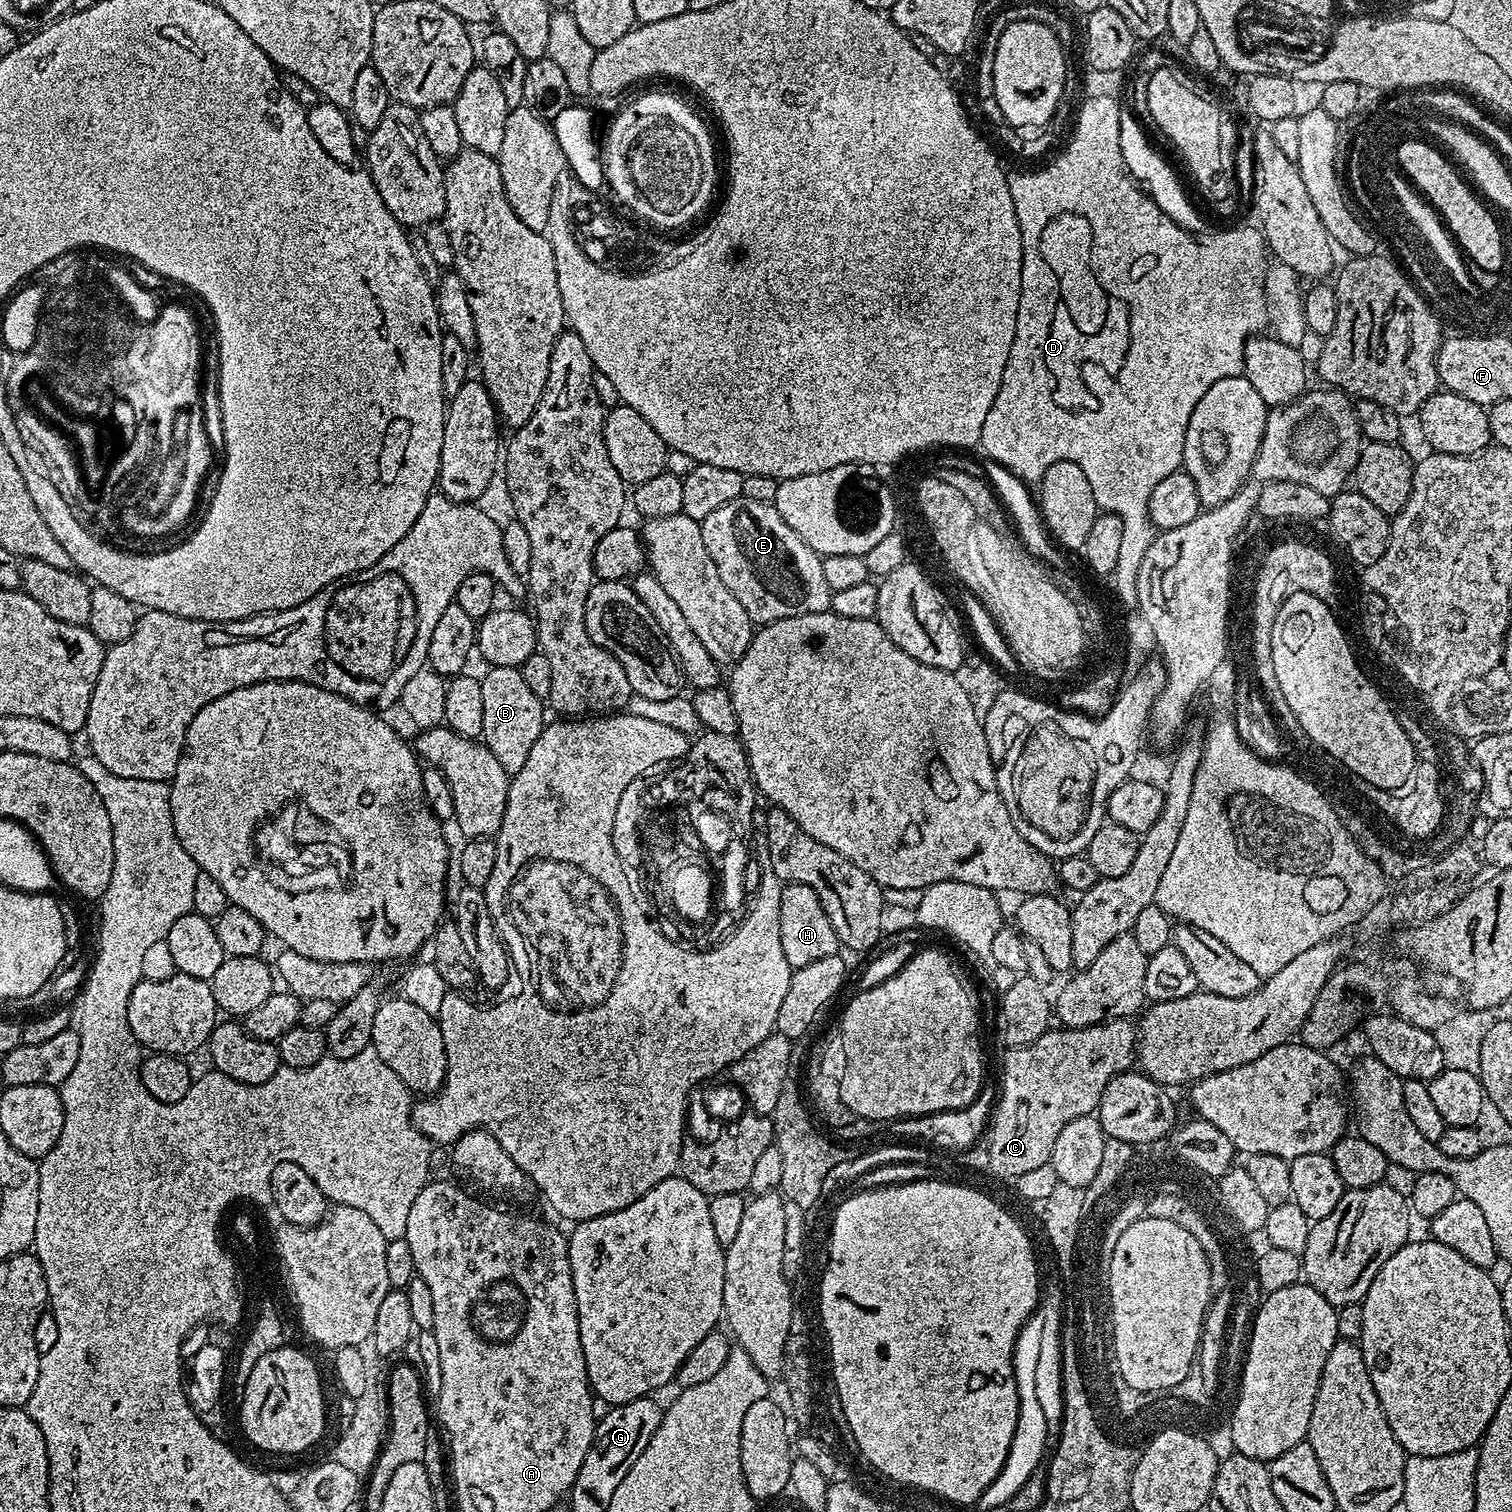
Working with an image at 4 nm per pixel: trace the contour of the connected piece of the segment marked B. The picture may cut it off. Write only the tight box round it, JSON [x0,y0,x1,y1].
[479,666,546,777]

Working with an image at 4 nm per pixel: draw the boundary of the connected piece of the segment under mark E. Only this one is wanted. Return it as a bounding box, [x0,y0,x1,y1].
[700,498,832,625]

